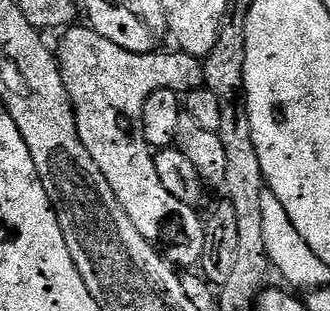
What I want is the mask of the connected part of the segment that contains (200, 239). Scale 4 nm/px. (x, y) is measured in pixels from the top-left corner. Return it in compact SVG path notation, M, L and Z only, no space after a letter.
M71 26L61 33L62 41L56 44L58 65L64 78L64 86L70 95L70 101L76 114L76 124L80 130L80 140L84 142L84 150L92 154L92 162L100 166L100 174L108 178L108 186L112 186L112 194L120 202L120 206L132 218L132 226L140 230L140 234L152 245L157 246L162 255L171 264L182 270L190 270L201 265L206 241L206 226L203 217L198 217L199 209L192 204L180 202L168 190L164 190L164 182L160 182L160 174L156 174L155 153L149 147L130 148L130 131L135 131L136 122L141 121L144 102L148 94L158 88L167 88L179 94L185 94L203 87L206 83L204 63L199 57L181 50L174 52L133 52L124 50L124 46L116 46L116 42L108 42L100 33L89 26Z

